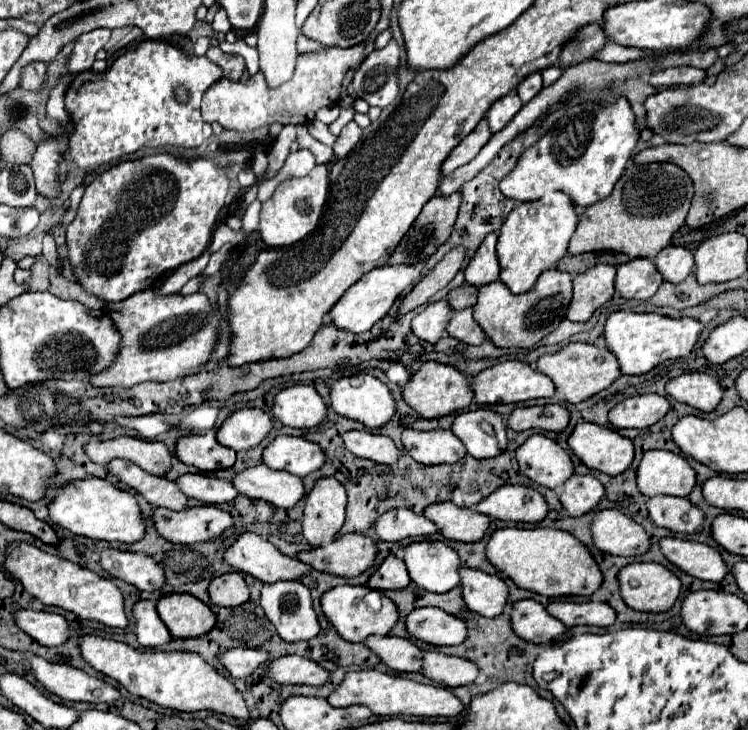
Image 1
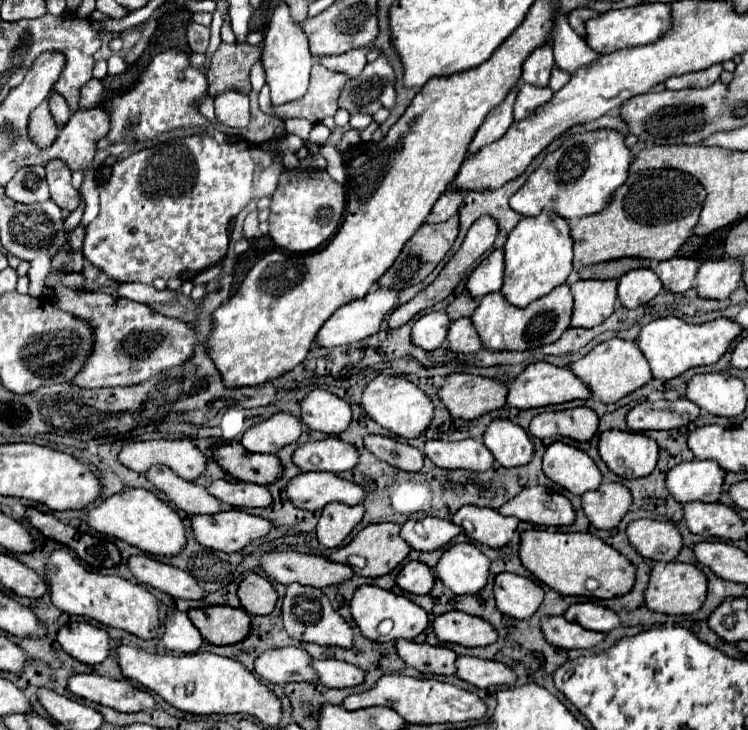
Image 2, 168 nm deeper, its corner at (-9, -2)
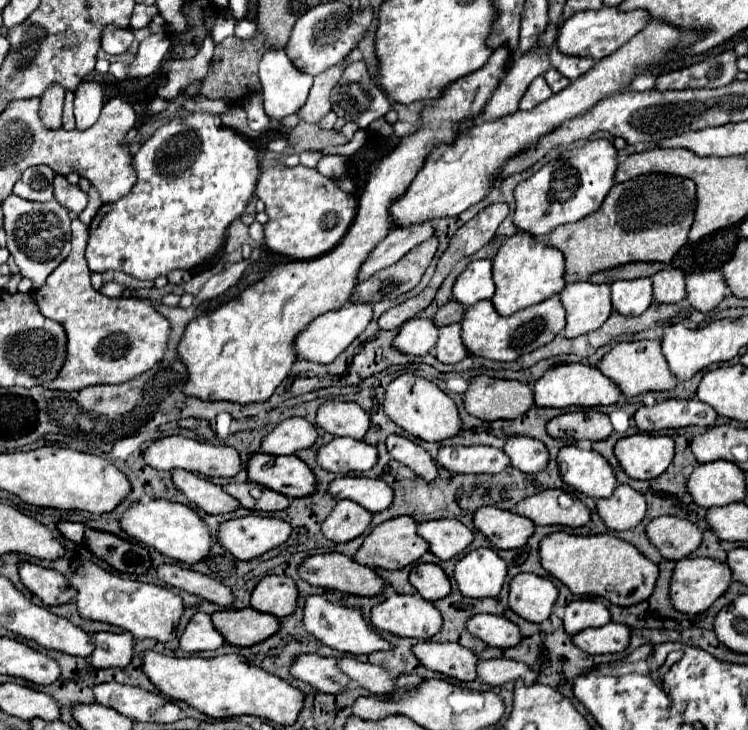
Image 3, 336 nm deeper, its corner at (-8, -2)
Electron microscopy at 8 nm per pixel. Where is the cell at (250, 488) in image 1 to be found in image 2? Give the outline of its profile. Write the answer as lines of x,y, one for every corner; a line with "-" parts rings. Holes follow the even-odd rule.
330,472
298,474
286,488
288,498
302,510
322,510
330,502
344,502
350,506
362,504
366,492
362,486
342,480

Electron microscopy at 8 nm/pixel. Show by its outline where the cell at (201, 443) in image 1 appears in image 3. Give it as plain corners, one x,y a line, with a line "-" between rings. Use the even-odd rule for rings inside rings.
255,452
247,460
247,478
289,498
307,496
315,490
313,472
297,456
271,456

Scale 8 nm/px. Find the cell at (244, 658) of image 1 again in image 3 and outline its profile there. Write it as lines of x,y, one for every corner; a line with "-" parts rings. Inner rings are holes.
299,654
293,658
289,672
293,678
307,682
319,692
339,692
347,688
349,678
337,670
337,658
321,658
317,654

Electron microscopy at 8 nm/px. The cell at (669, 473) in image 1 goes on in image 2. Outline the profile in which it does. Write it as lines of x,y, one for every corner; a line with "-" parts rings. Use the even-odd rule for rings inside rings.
692,460
674,466
666,484
670,494
680,502
718,502
726,472
714,460

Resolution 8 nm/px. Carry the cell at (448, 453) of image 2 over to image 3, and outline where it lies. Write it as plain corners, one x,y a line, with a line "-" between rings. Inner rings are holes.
441,446
435,460
457,474
495,474
509,464
505,452
493,446

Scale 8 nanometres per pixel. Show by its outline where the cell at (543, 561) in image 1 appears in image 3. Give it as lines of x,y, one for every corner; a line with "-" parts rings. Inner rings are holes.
555,532
541,540
539,544
541,566
561,580
577,596
601,596
617,606
631,606
643,602
653,592
657,580
657,566
647,560
637,548
621,542
615,536
593,534
577,536
567,532

